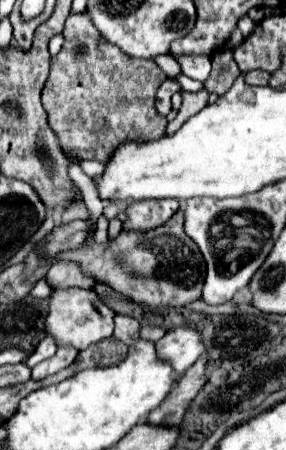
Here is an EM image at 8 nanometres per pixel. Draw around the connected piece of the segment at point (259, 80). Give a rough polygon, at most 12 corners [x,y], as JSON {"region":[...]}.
{"region":[[262,70],[246,74],[246,82],[252,86],[268,86],[270,74]]}

